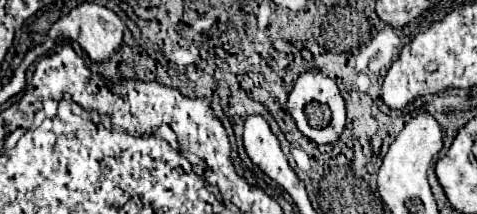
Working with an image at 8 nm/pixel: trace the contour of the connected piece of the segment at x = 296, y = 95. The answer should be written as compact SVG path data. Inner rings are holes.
M303 73L303 75L297 77L297 81L293 83L293 89L291 89L291 93L289 93L287 111L289 111L289 115L295 119L297 129L299 129L307 139L311 139L311 141L317 143L317 145L335 143L335 141L339 139L339 135L343 133L343 129L345 129L345 117L347 117L347 113L345 113L345 101L343 101L343 97L341 97L339 87L335 85L335 81L329 79L327 75L321 75L321 73ZM309 103L321 103L321 105L327 105L327 107L331 109L331 121L329 121L327 127L317 129L317 127L311 127L311 125L309 125L307 115L305 115L305 107L307 107Z

